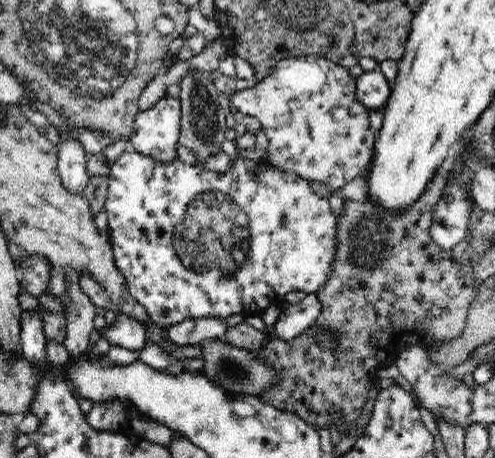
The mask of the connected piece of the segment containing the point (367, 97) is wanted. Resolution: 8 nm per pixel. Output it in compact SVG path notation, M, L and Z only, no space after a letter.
M381 70L364 72L357 78L357 97L370 110L382 109L390 97L392 85Z

